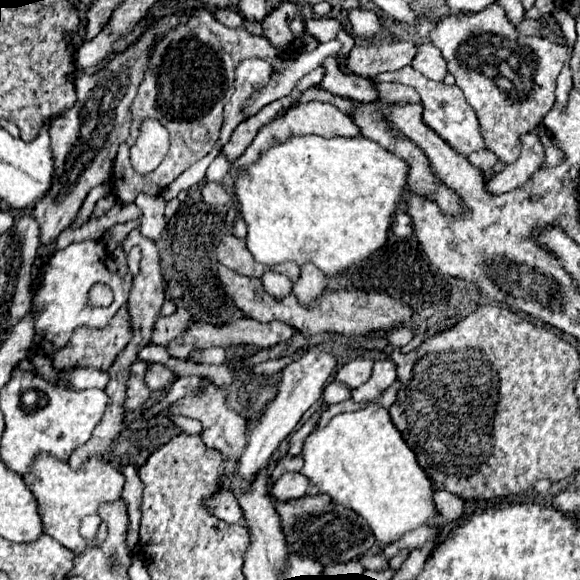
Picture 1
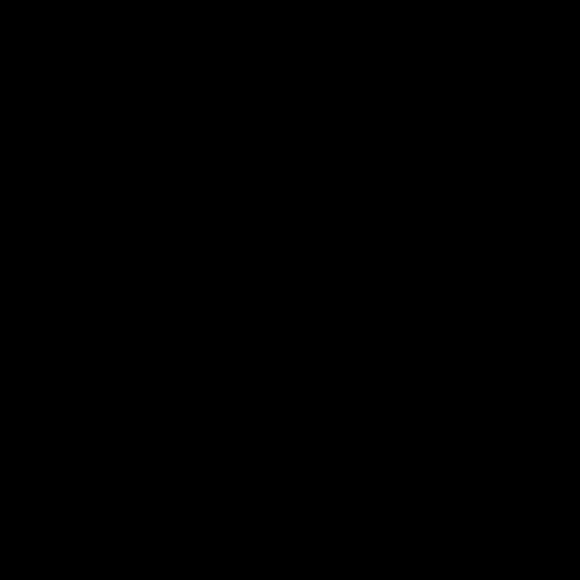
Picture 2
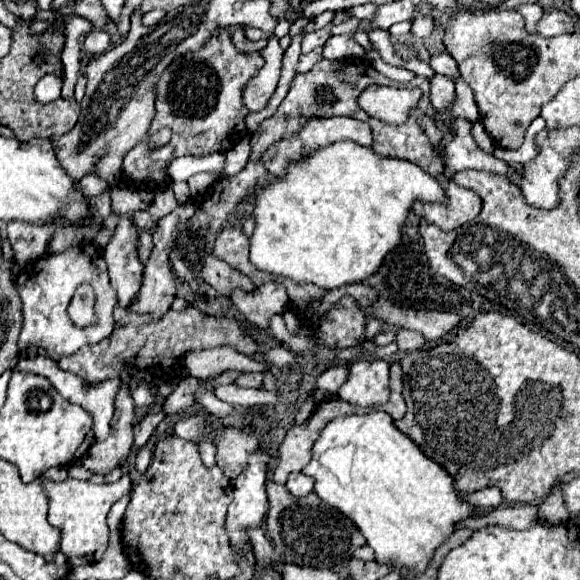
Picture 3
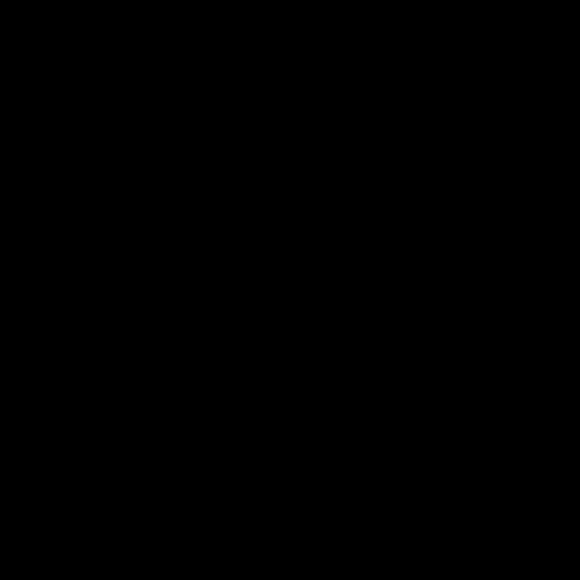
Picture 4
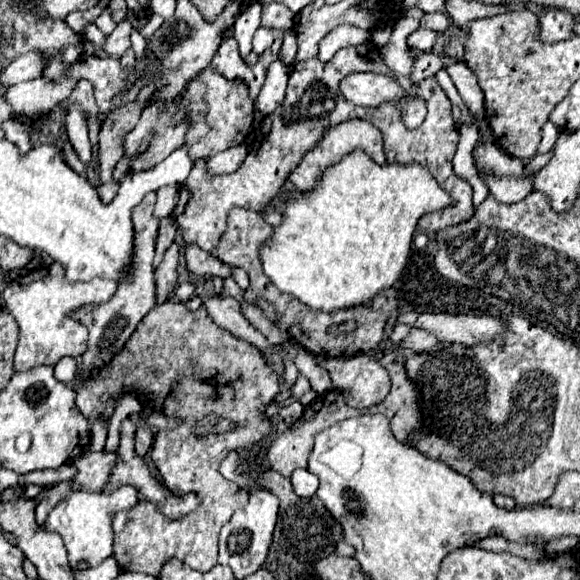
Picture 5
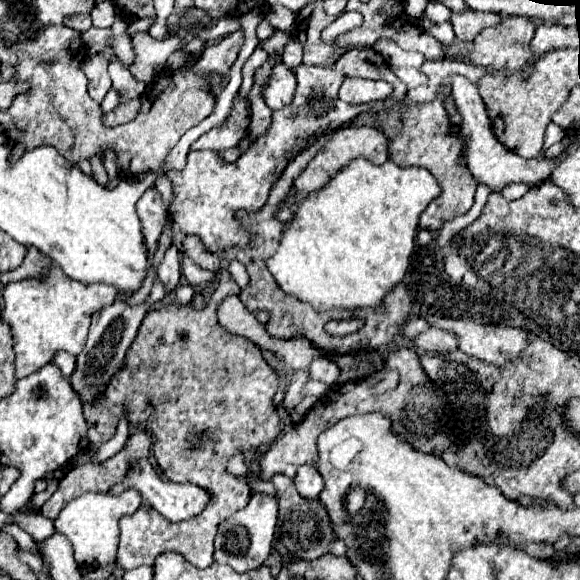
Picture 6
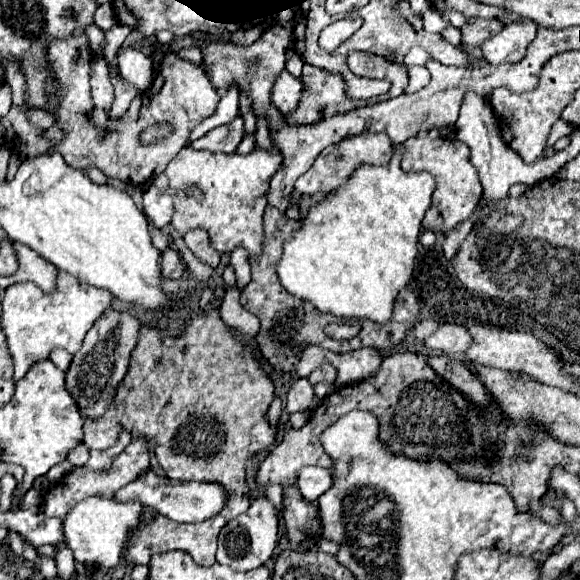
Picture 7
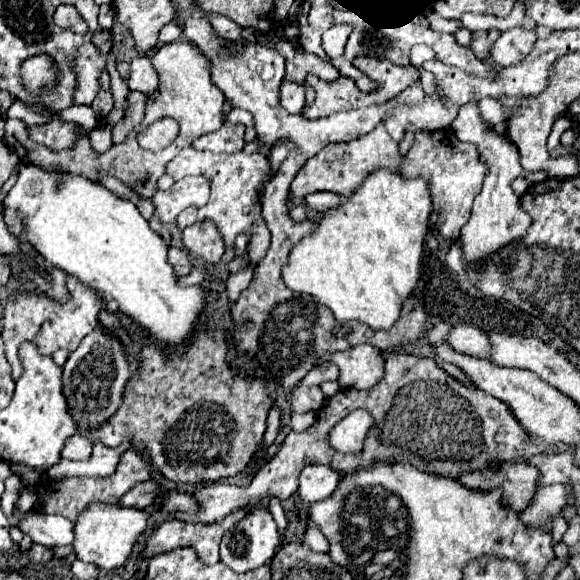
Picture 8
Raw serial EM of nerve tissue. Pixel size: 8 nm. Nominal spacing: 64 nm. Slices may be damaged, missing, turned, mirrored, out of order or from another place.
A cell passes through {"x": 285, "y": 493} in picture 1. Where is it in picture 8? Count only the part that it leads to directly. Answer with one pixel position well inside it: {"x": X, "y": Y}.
{"x": 317, "y": 484}

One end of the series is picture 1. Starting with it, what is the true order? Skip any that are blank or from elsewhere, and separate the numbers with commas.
1, 3, 5, 6, 7, 8

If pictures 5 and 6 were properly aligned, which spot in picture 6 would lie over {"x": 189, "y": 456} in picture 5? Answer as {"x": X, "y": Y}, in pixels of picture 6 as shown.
{"x": 187, "y": 454}

